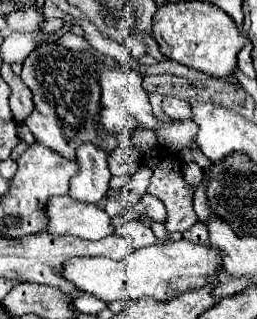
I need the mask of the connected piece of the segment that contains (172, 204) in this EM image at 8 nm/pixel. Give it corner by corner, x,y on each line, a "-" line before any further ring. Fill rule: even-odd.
167,155
153,171
149,193
163,201
167,209
165,227
169,233
183,233
197,221
197,215
193,211
193,193
183,175
173,171

